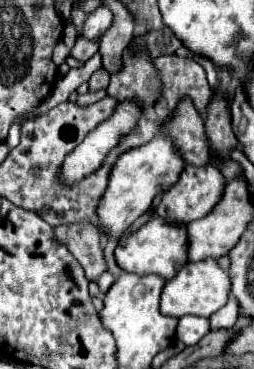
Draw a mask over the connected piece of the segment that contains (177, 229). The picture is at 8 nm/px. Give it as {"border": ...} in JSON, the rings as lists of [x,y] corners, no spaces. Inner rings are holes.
{"border":[[[154,215],[136,233],[124,235],[124,239],[118,241],[114,257],[116,257],[116,265],[126,273],[158,275],[168,281],[168,279],[176,277],[176,271],[180,271],[180,267],[184,267],[184,263],[186,263],[186,259],[184,259],[184,225],[164,221]]]}

